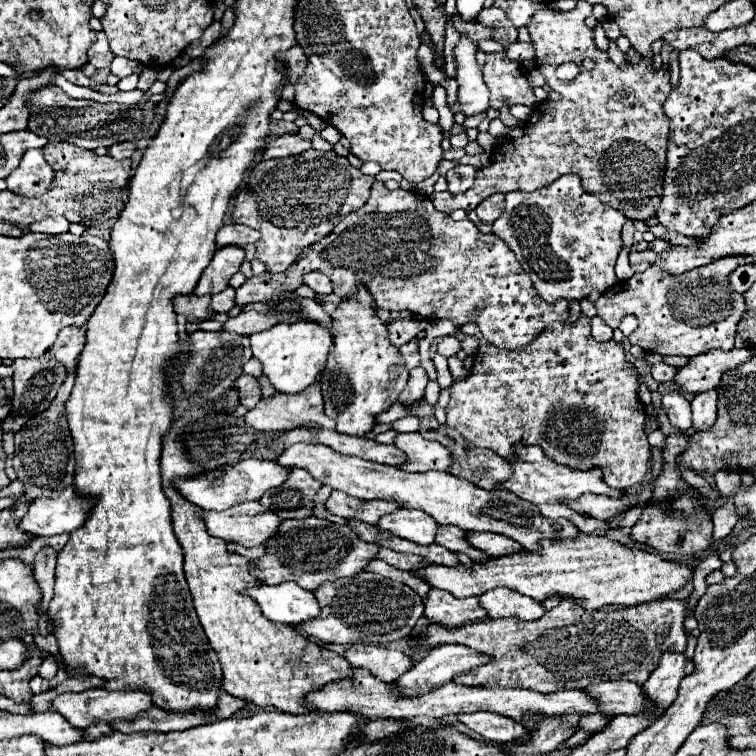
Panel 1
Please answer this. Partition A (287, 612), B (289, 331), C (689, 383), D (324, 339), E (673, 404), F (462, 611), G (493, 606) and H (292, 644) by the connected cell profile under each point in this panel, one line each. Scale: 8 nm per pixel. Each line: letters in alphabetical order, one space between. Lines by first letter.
A
B D
C
E
F
G
H

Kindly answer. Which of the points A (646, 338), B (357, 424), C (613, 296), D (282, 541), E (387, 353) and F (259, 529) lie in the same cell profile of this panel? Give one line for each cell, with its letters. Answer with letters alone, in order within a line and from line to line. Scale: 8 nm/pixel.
A C
B E
D
F

